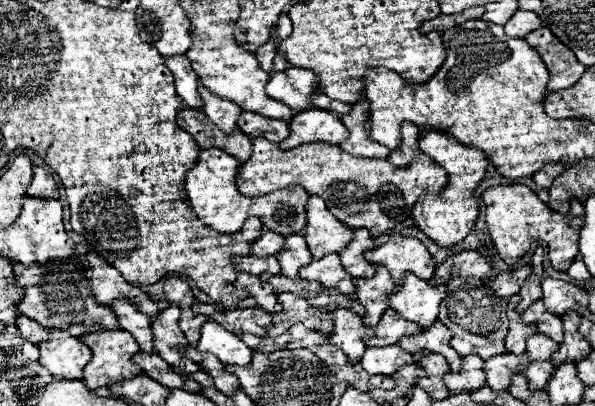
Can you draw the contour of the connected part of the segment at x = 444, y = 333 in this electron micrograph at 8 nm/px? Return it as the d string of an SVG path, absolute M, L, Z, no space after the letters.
M441 322L433 324L433 328L423 328L417 336L407 336L399 340L399 346L407 352L417 352L417 350L431 350L437 354L443 354L449 362L449 368L453 372L461 370L461 356L449 346L451 340L451 330L443 326Z

